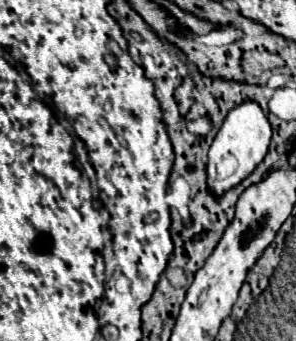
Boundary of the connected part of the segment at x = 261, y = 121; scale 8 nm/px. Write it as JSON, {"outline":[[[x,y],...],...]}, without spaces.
{"outline":[[[245,100],[243,104],[235,106],[221,130],[217,132],[211,148],[209,148],[209,162],[207,162],[207,174],[209,174],[209,188],[215,194],[223,194],[225,190],[239,184],[243,178],[247,178],[255,166],[265,158],[267,148],[271,140],[271,124],[263,112],[263,108],[255,100]]]}

